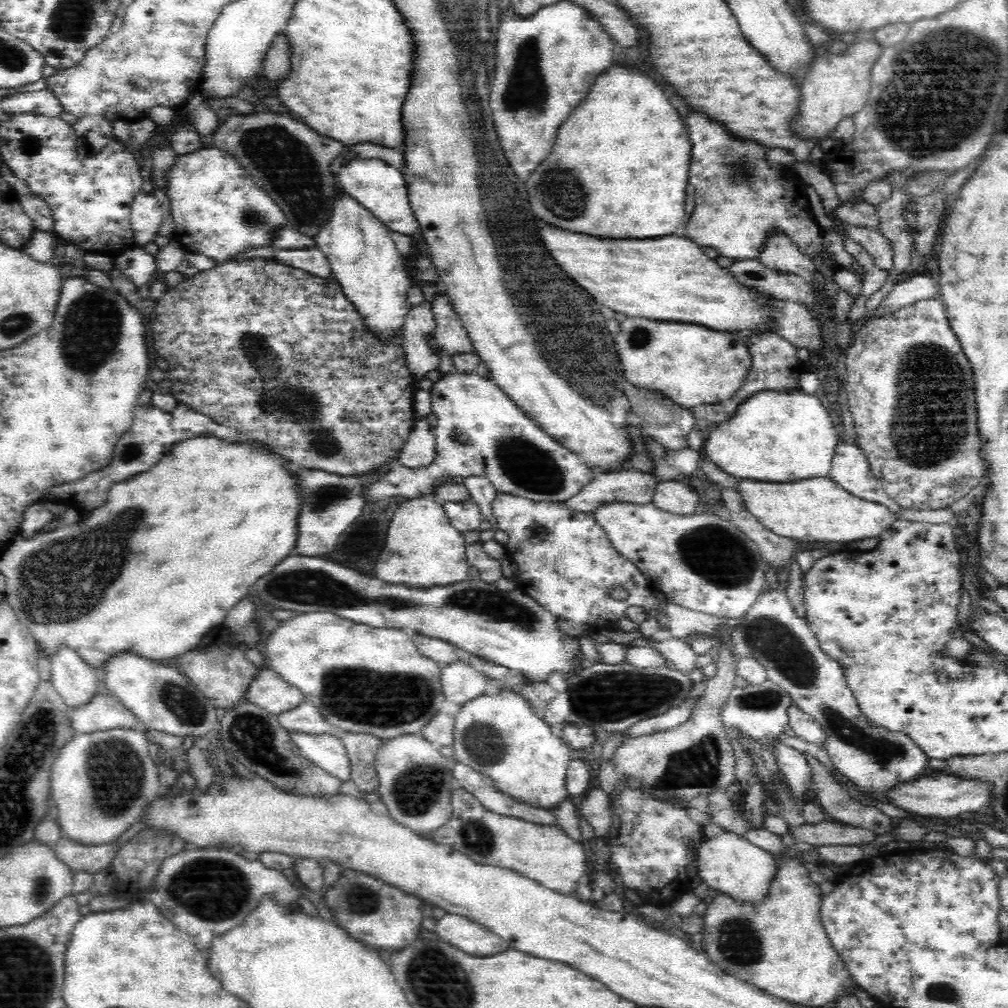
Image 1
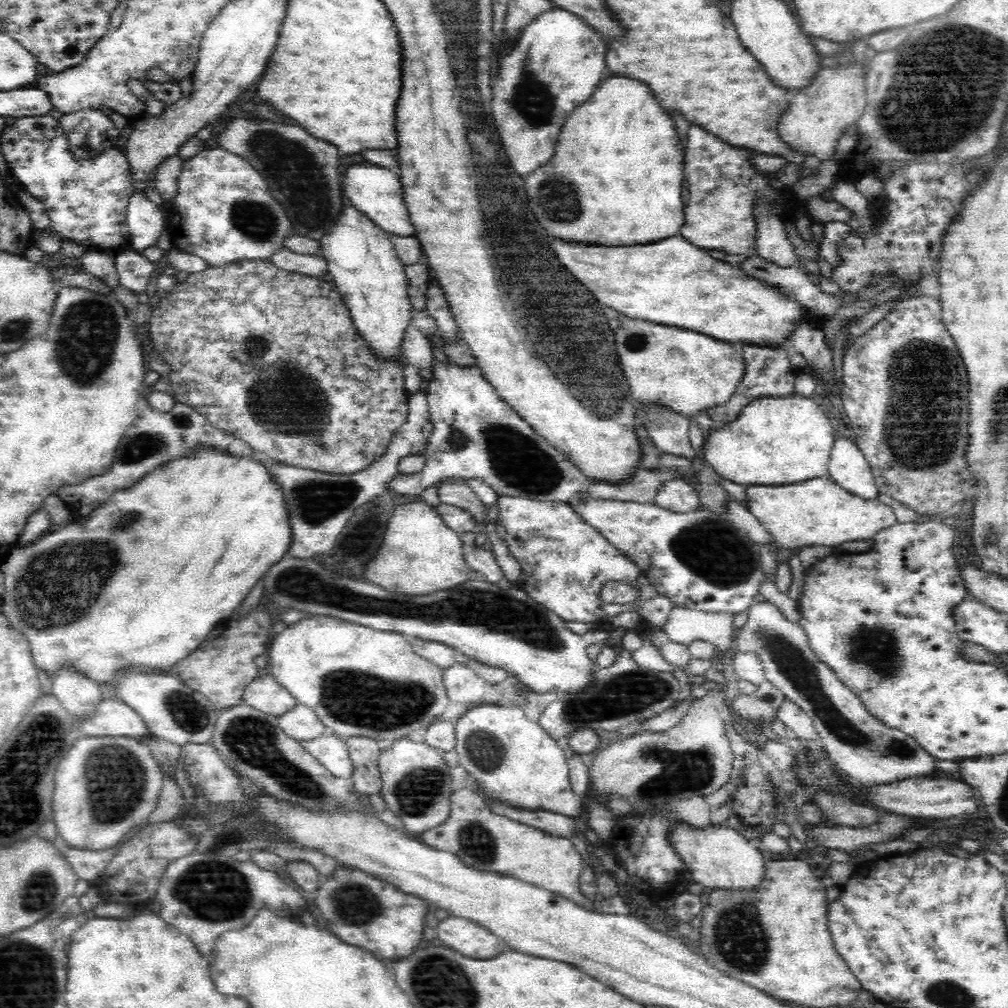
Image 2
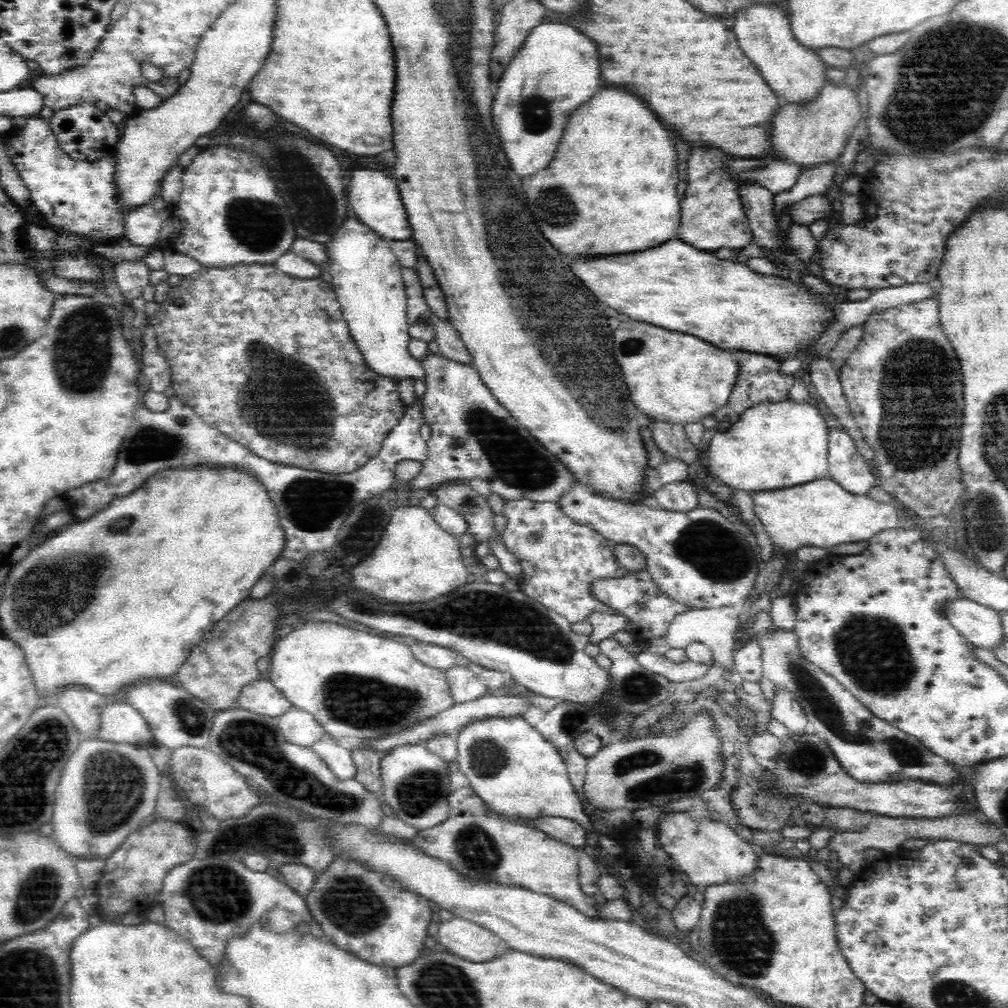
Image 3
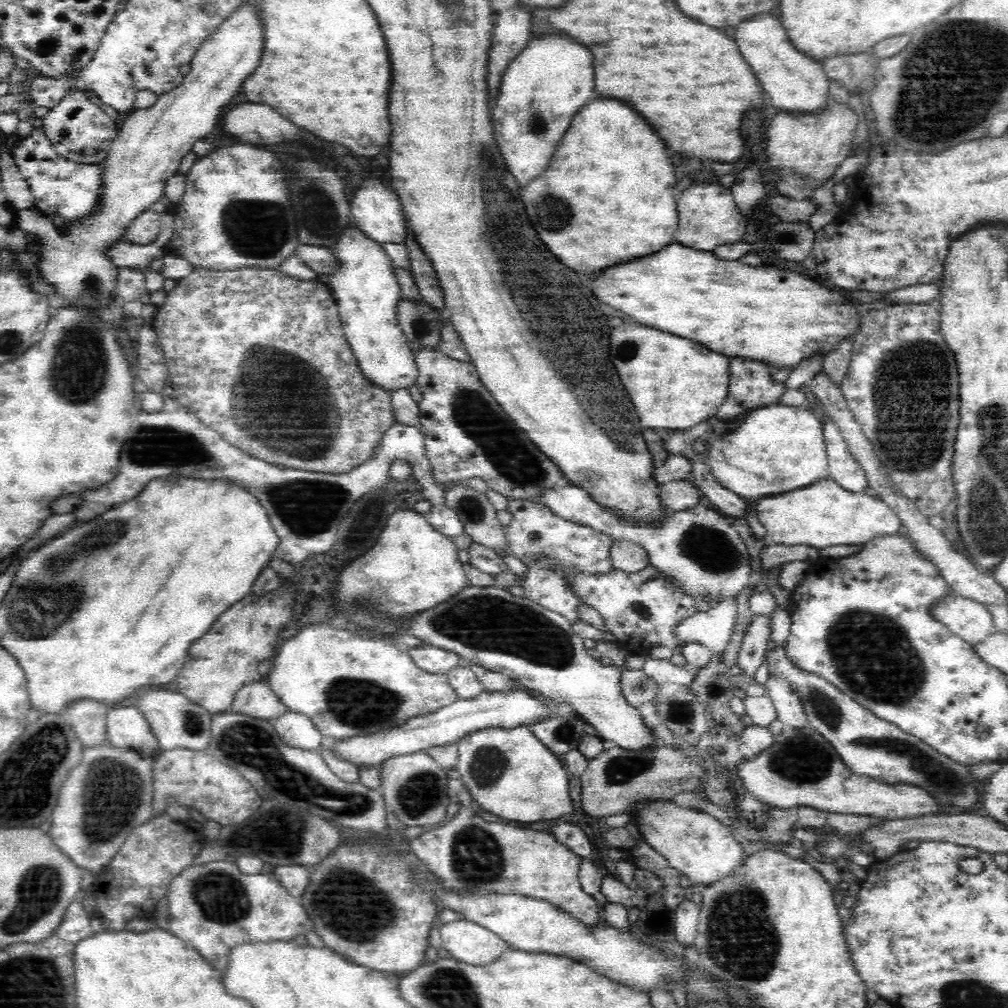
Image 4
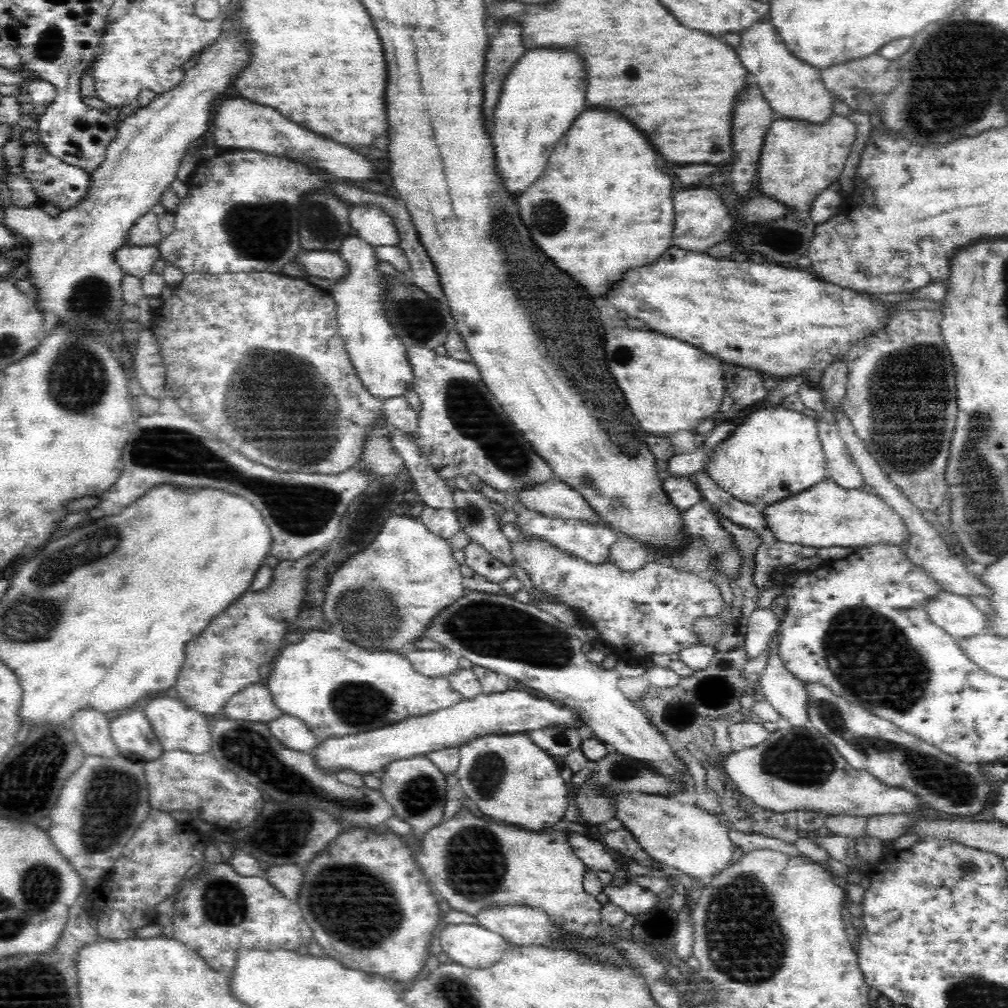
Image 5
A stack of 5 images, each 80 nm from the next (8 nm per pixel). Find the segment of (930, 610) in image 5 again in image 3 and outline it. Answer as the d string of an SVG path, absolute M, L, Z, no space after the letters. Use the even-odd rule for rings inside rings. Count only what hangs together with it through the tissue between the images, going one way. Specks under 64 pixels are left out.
M965 597L953 599L940 608L946 620L952 623L975 647L992 648L1004 638L1004 627L998 611Z

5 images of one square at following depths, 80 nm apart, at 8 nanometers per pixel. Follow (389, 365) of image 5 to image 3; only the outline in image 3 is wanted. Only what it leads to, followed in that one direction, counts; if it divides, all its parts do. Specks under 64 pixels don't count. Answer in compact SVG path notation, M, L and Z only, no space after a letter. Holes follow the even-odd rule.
M351 213L331 241L324 245L328 253L325 275L336 291L348 333L352 335L352 341L356 341L356 349L364 355L368 372L398 382L408 377L422 378L424 367L407 349L411 338L406 332L411 325L406 313L406 291L400 273L402 265L386 238L380 237L380 233L372 233L372 229Z

